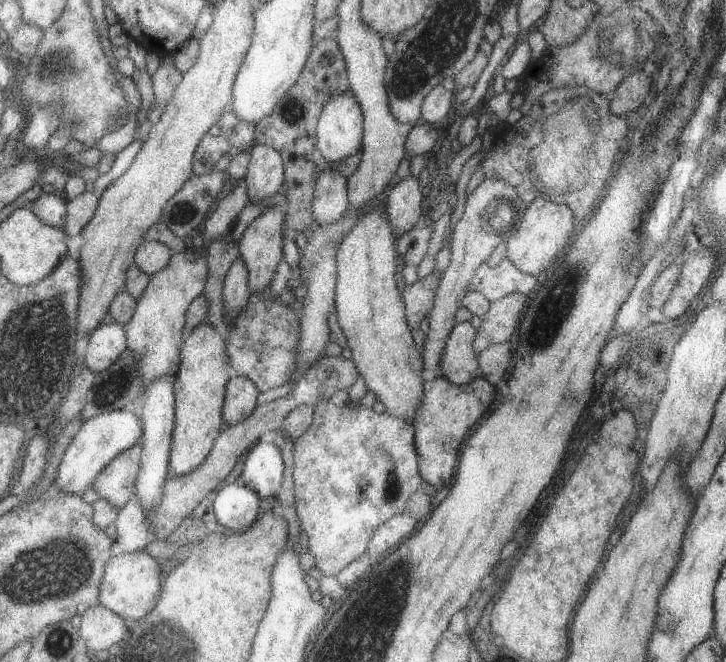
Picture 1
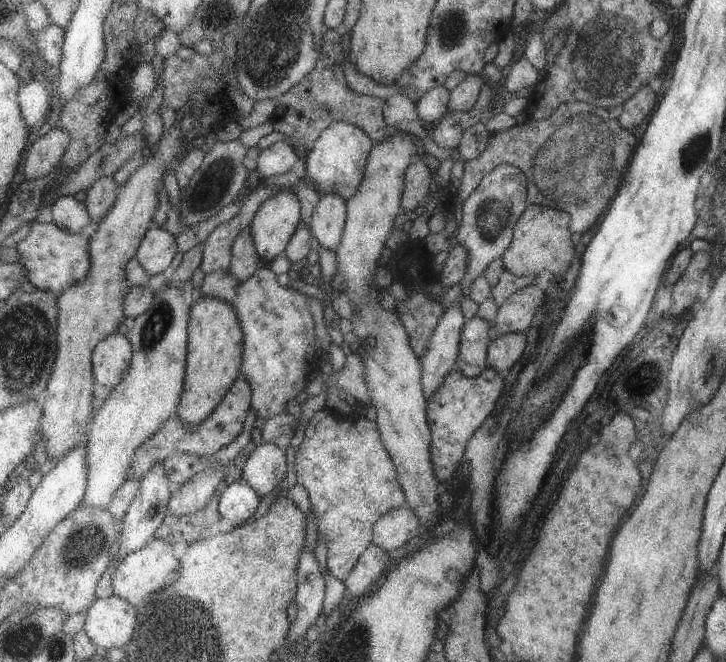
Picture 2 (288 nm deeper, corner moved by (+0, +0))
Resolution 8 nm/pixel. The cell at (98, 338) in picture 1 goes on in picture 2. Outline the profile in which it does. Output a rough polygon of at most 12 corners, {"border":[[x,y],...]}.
{"border":[[117,332],[91,354],[95,386],[113,390],[129,368],[129,340]]}

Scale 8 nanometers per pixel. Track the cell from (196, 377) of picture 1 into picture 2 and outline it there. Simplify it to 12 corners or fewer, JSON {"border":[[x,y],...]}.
{"border":[[197,298],[173,418],[195,428],[239,378],[231,304]]}

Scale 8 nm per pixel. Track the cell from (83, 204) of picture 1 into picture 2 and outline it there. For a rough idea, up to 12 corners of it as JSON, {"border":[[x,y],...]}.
{"border":[[95,180],[85,190],[85,210],[97,224],[113,206],[117,184]]}

